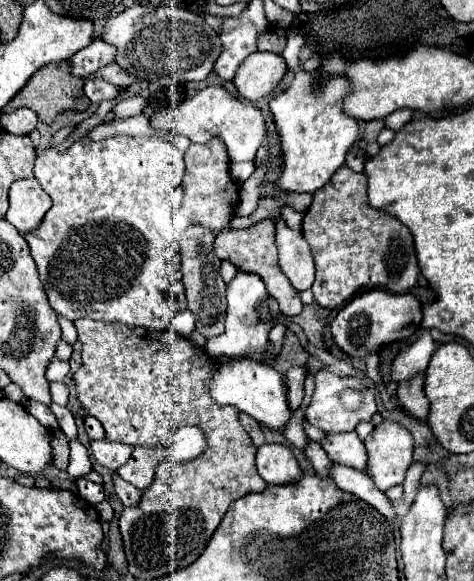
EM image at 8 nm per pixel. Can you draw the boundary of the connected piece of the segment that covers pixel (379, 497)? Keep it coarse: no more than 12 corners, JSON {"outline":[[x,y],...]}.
{"outline":[[332,465],[336,485],[364,499],[388,521],[396,511],[370,475],[344,465]]}

